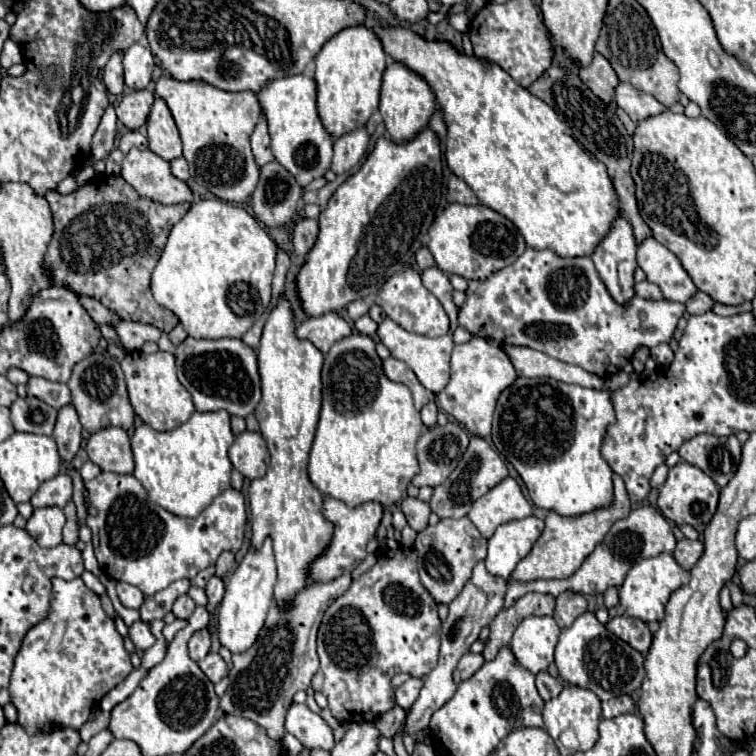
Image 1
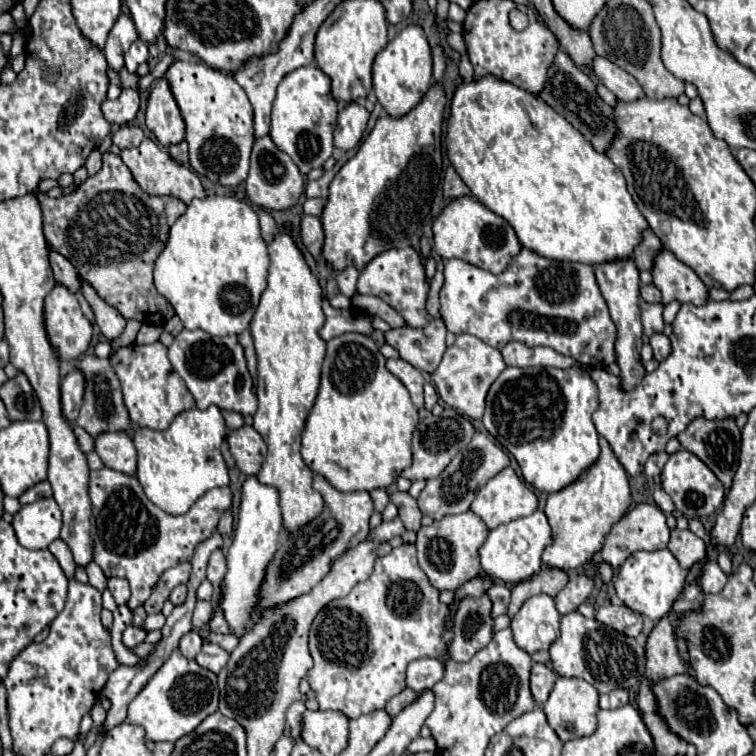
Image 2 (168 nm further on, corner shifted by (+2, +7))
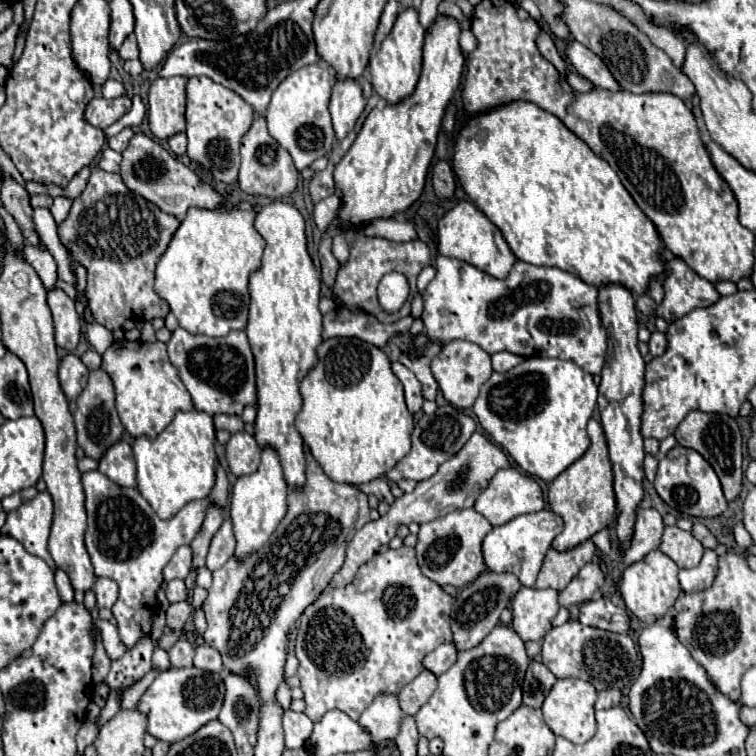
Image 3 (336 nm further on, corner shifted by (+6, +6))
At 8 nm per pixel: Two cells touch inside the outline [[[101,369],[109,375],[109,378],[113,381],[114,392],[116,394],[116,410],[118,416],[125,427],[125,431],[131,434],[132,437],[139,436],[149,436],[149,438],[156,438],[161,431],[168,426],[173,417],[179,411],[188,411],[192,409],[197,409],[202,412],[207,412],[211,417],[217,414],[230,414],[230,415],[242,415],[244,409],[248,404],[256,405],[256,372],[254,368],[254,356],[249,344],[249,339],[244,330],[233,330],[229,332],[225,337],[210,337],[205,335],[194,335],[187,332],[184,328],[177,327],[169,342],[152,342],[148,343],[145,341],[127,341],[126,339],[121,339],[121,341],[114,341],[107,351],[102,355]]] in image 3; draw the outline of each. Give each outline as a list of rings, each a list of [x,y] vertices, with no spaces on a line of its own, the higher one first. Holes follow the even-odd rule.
[[[177,327],[166,342],[168,358],[187,387],[194,409],[217,414],[242,415],[248,404],[256,405],[254,356],[244,330],[233,330],[225,337],[194,335]]]
[[[126,339],[114,341],[102,355],[101,369],[113,381],[118,416],[123,427],[125,427],[125,431],[132,437],[145,435],[149,438],[156,438],[173,421],[177,412],[194,409],[187,387],[183,385],[176,368],[168,358],[166,343],[164,342],[148,343],[140,340],[127,341]]]

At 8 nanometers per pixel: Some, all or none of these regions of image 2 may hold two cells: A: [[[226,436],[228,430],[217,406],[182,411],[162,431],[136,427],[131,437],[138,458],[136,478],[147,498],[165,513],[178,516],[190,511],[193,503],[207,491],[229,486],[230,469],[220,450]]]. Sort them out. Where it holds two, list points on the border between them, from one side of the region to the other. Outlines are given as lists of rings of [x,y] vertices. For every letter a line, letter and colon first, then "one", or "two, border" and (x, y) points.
A: one

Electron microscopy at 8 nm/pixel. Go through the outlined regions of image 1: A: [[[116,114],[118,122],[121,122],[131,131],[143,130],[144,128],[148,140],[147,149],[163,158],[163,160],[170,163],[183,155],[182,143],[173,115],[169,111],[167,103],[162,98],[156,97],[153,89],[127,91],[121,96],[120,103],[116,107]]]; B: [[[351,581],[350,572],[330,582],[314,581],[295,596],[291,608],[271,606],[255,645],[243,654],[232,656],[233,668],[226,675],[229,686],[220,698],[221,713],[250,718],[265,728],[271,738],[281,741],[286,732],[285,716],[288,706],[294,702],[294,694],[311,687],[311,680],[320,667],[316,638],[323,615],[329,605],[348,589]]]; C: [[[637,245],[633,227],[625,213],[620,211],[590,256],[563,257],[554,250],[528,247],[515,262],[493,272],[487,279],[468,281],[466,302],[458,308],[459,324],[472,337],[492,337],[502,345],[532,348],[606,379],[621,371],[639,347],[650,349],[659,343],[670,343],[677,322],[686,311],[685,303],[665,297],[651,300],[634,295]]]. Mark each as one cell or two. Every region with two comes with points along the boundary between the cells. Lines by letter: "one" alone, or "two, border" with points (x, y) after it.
A: two, border (156, 97), (149, 113), (144, 128)
B: one
C: two, border (590, 256), (598, 276), (608, 292), (618, 302), (629, 299), (633, 294)

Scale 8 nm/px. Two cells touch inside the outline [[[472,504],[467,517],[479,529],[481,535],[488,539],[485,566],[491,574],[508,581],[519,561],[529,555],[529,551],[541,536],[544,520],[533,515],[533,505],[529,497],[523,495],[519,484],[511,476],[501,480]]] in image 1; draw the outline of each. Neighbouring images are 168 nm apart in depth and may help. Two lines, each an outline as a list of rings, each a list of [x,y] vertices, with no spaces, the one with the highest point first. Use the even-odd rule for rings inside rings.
[[[509,476],[472,503],[467,517],[484,538],[491,538],[500,524],[533,515],[529,497],[523,495],[514,478]]]
[[[534,515],[500,524],[500,526],[495,529],[493,536],[488,538],[487,556],[484,558],[488,572],[508,581],[511,573],[515,571],[515,567],[519,565],[519,561],[529,555],[529,551],[532,550],[535,542],[537,542],[539,536],[541,536],[543,528],[544,520]]]

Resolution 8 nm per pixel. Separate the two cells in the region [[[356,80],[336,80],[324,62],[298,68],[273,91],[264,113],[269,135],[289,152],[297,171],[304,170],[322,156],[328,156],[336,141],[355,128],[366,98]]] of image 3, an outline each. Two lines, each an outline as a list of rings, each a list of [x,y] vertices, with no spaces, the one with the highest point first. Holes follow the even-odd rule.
[[[324,62],[298,68],[273,91],[264,113],[269,135],[289,152],[297,171],[304,170],[322,156],[328,156],[336,143],[329,103],[336,77]]]
[[[336,80],[329,103],[336,141],[341,141],[355,128],[363,112],[366,98],[356,80]]]

